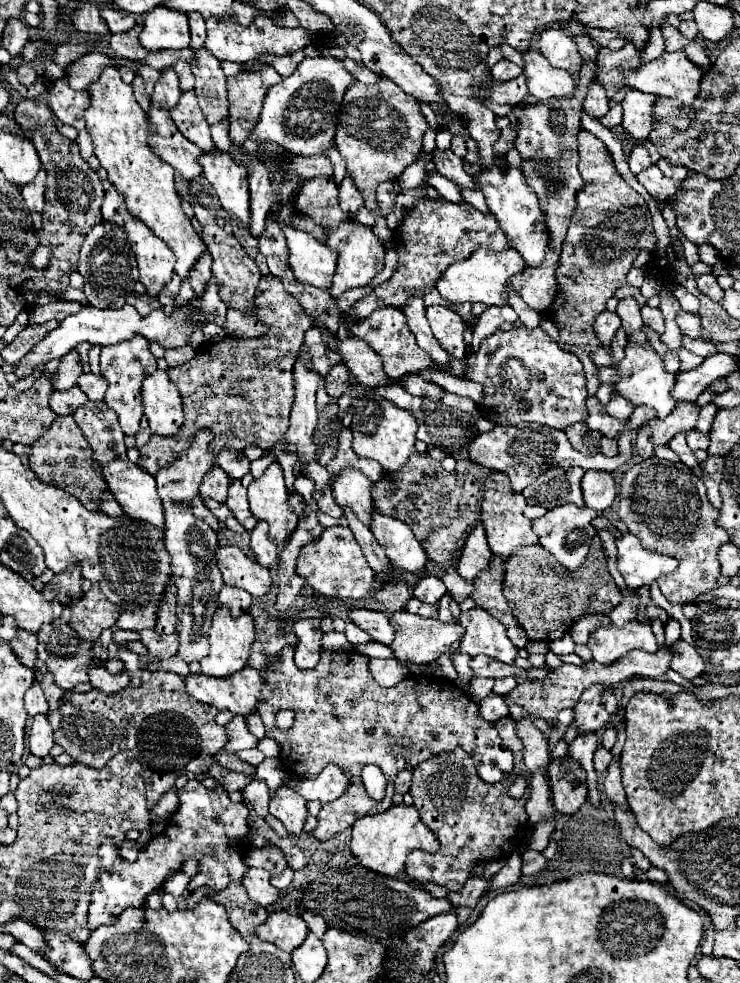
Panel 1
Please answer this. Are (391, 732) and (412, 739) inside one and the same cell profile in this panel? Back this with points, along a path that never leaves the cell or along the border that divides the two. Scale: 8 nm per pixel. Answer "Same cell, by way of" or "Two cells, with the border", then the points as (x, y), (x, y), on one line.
Same cell, by way of (404, 733)

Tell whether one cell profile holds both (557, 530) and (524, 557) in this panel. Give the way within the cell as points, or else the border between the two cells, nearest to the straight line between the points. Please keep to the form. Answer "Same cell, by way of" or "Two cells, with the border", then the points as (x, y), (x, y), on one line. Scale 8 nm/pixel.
Two cells, with the border (539, 543), (550, 552), (550, 555), (554, 556), (554, 559), (558, 560), (562, 567), (566, 568), (566, 571), (571, 571)

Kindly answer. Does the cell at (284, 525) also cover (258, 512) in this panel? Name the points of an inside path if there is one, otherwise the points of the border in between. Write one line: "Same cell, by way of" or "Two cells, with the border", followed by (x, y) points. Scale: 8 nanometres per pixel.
Same cell, by way of (282, 520)

